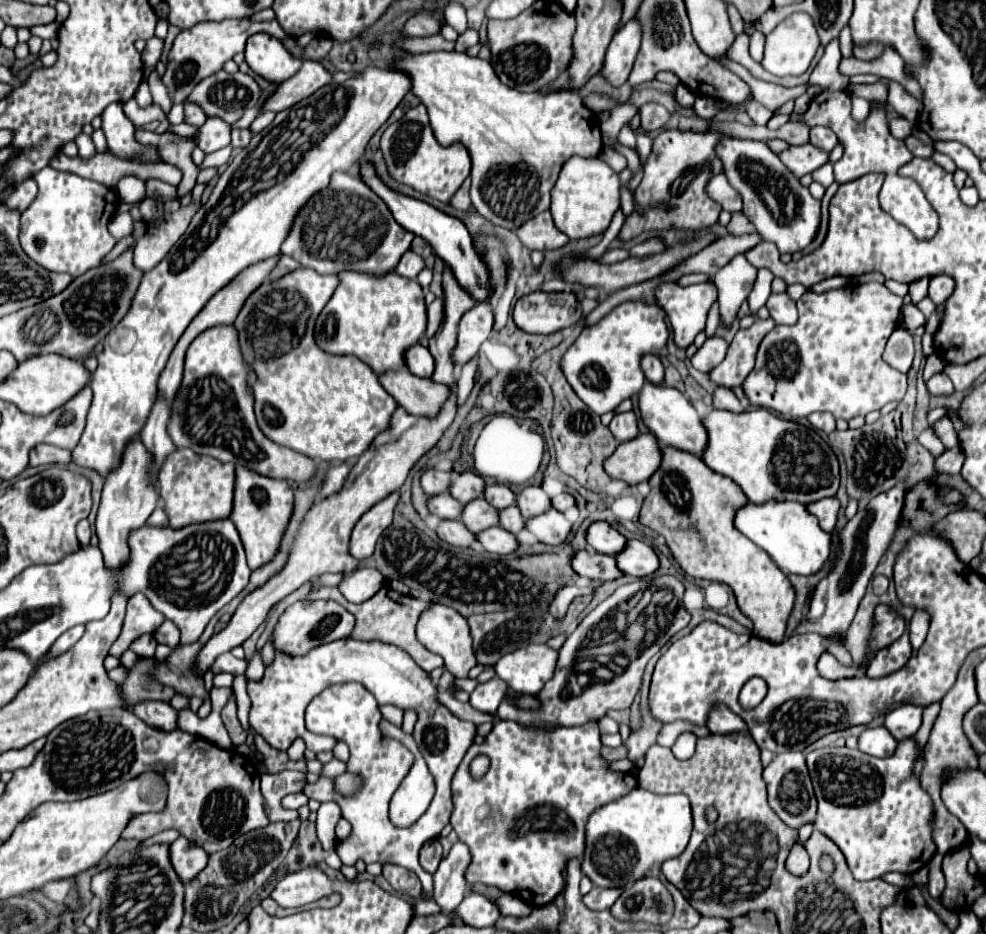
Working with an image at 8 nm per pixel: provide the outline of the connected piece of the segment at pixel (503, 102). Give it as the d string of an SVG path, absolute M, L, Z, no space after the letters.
M435 51L423 55L401 55L393 69L403 69L411 79L411 93L427 107L433 133L441 145L463 143L473 159L471 169L471 201L475 209L489 219L493 225L515 231L521 223L533 219L535 215L549 209L551 189L563 163L573 157L597 157L601 153L601 131L599 117L589 111L579 95L569 91L557 91L549 95L541 93L521 93L503 85L491 63L479 57L469 57L455 51Z

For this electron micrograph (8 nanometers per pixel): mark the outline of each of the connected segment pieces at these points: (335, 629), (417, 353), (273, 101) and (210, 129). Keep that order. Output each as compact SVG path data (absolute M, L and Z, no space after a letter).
M297 601L291 607L285 609L285 613L279 617L275 631L271 635L273 647L277 651L285 651L289 655L305 655L305 651L311 651L317 645L331 643L337 639L345 639L351 635L355 625L353 615L341 607L335 601Z
M419 343L411 345L405 351L405 365L417 377L431 377L433 375L433 367L435 367L429 349L423 347L423 345L419 345Z
M305 61L301 71L295 77L287 79L285 83L275 87L275 91L265 99L265 103L261 107L261 113L265 113L265 111L279 113L283 109L293 107L293 103L299 103L301 99L307 99L319 87L327 85L329 77L331 75L319 63Z
M219 117L207 119L207 123L201 127L201 139L199 139L199 149L209 155L217 149L227 147L231 141L231 129L229 123L221 121Z

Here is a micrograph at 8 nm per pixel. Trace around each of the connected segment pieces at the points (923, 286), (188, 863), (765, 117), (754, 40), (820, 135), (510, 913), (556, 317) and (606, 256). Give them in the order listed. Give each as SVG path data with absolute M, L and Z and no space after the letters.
M925 277L909 285L909 294L914 304L927 296L929 280L929 278Z
M179 837L177 841L171 843L171 863L183 883L189 883L189 879L195 879L195 875L199 875L205 869L207 861L209 861L209 855L201 847L193 843L189 845L189 839Z
M753 101L748 105L747 113L753 122L760 126L766 126L772 117L772 112L763 107L757 101Z
M755 31L751 35L751 57L757 63L761 63L761 59L763 59L763 43L765 43L765 35L759 33L759 31Z
M813 127L811 129L811 143L817 147L823 147L825 151L831 151L837 145L837 137L827 127Z
M501 895L501 899L491 899L497 903L503 917L525 917L531 913L531 907L517 895Z
M535 291L517 299L513 321L525 333L549 335L571 327L581 319L581 303L571 291L543 293Z
M615 249L606 251L601 257L597 259L598 262L603 264L613 264L623 261L628 258L628 251L626 249Z

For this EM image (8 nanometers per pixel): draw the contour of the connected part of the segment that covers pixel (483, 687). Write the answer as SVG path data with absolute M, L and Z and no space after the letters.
M499 677L487 683L479 683L471 693L471 705L483 713L495 713L501 699L507 695L507 691L509 691L509 685L505 685L503 679Z

